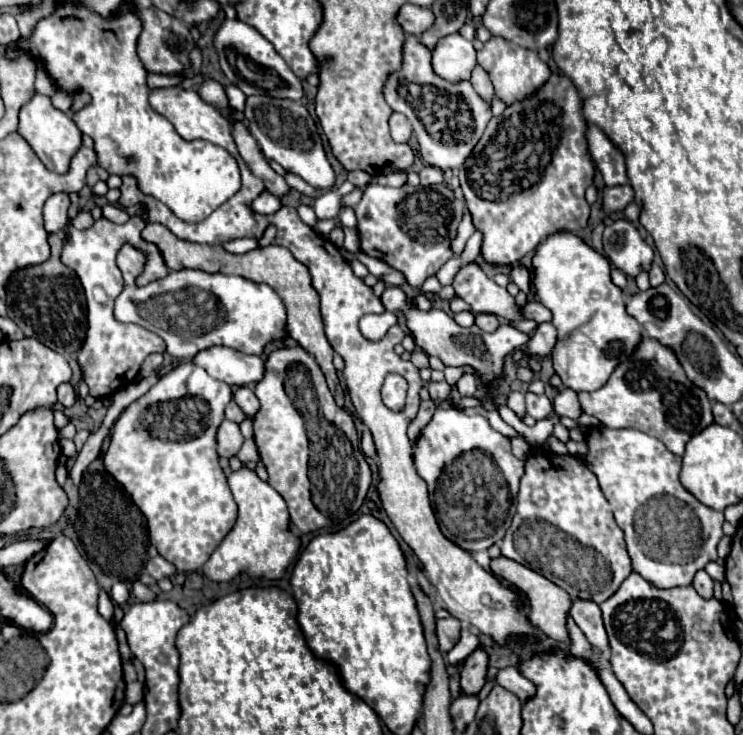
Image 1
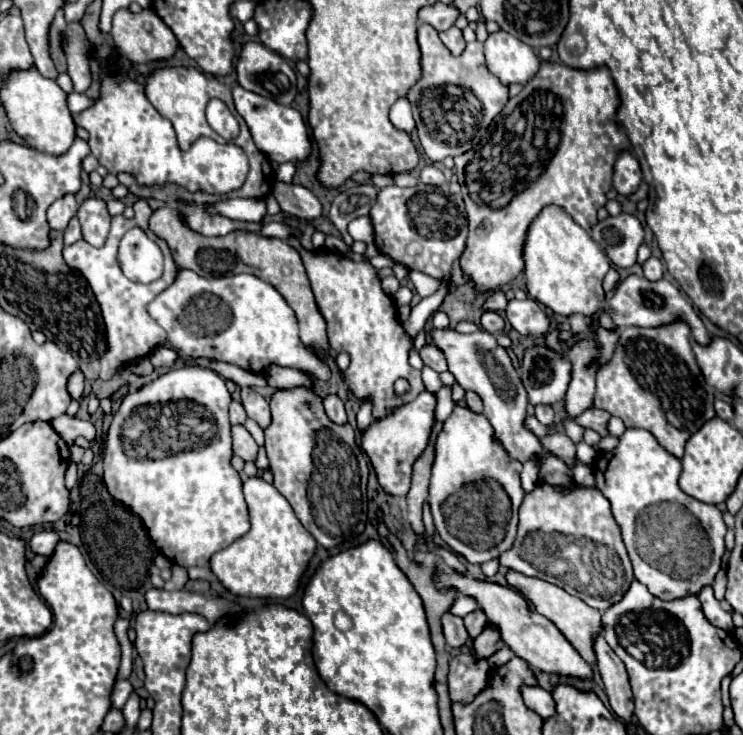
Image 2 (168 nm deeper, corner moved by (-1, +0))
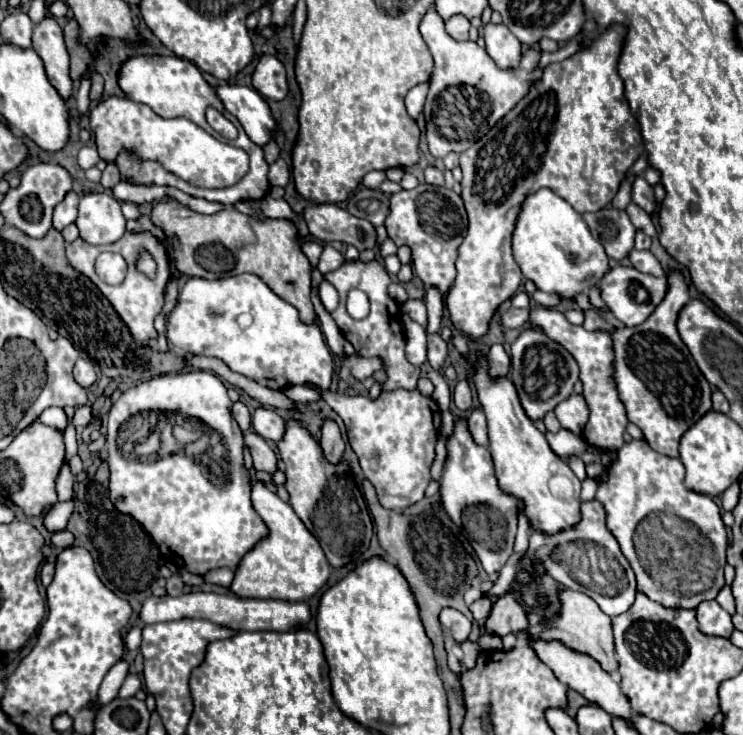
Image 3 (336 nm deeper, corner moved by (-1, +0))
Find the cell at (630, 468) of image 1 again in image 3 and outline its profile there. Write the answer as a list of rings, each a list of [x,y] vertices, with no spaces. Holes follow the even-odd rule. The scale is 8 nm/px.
[[[632,439],[618,449],[616,461],[602,473],[596,499],[604,505],[606,525],[636,573],[640,593],[664,607],[694,609],[700,601],[714,599],[724,587],[726,527],[720,519],[720,509],[712,497],[692,493],[684,487],[684,465],[680,459],[652,451],[644,439]]]

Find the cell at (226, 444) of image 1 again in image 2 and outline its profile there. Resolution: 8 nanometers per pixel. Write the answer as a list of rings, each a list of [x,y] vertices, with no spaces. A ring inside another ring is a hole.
[[[244,425],[232,427],[232,439],[234,439],[234,455],[240,455],[244,461],[256,461],[258,445],[254,437],[244,429]]]

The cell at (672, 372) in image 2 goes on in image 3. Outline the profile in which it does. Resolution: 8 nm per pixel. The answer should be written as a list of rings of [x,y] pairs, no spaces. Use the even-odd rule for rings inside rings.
[[[680,273],[668,277],[670,289],[656,311],[636,327],[624,327],[610,333],[614,349],[614,385],[626,407],[628,419],[640,427],[646,443],[666,455],[678,457],[682,435],[712,411],[712,387],[696,367],[688,347],[680,339],[676,319],[690,301],[688,287]]]

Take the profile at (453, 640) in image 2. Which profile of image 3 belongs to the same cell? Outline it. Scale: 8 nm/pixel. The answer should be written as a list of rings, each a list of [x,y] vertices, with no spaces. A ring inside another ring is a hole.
[[[450,607],[444,609],[440,613],[440,623],[442,623],[444,631],[452,633],[452,637],[458,643],[464,643],[468,639],[468,635],[470,635],[470,627],[472,627],[470,619],[466,615],[462,615],[460,611],[456,611],[456,609],[450,609]]]

